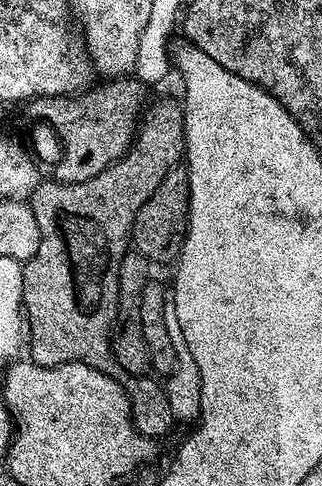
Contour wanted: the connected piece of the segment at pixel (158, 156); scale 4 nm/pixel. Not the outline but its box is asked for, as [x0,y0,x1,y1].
[29,102,180,258]

